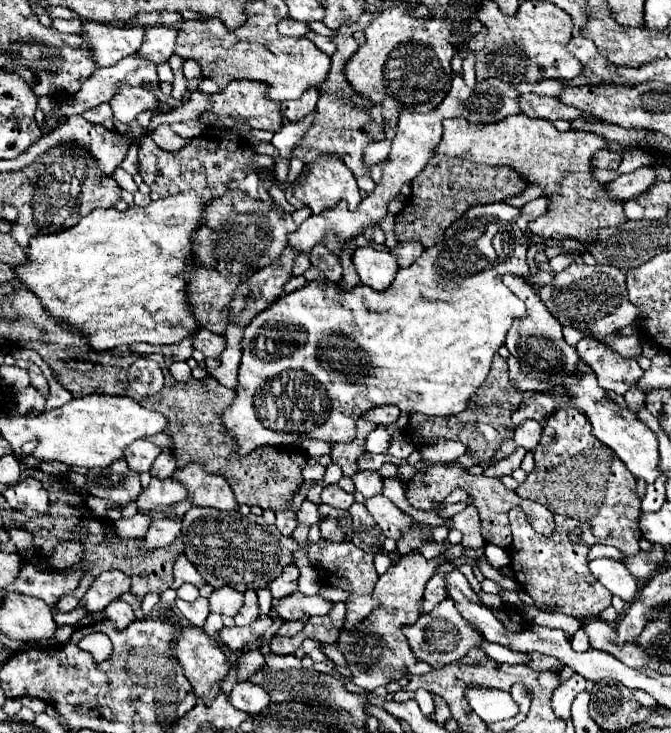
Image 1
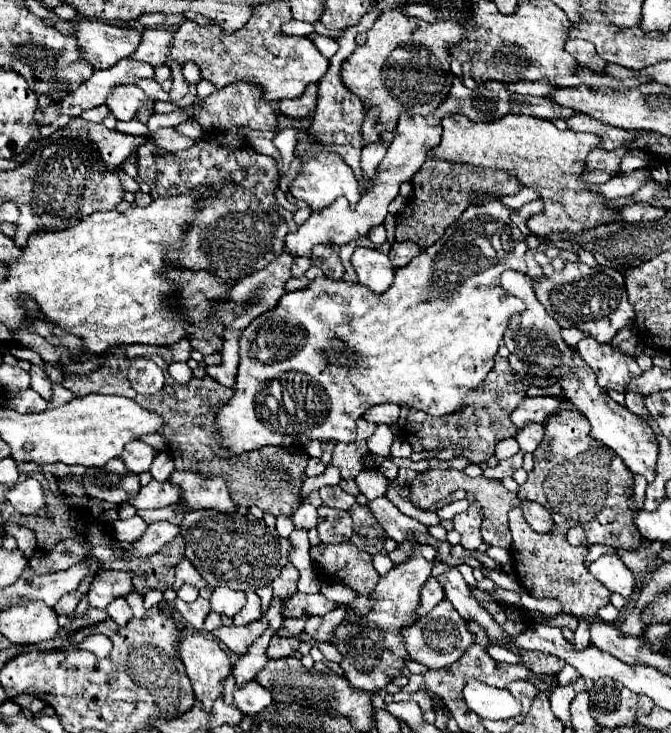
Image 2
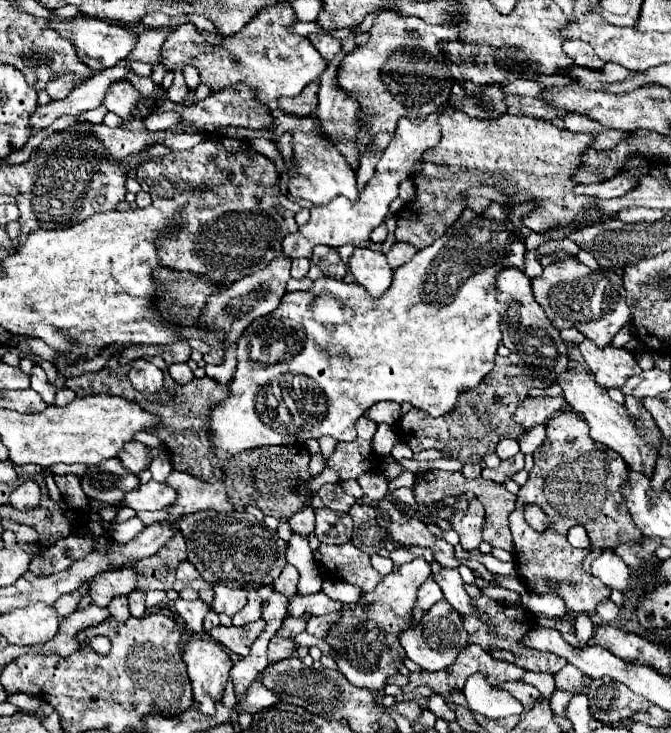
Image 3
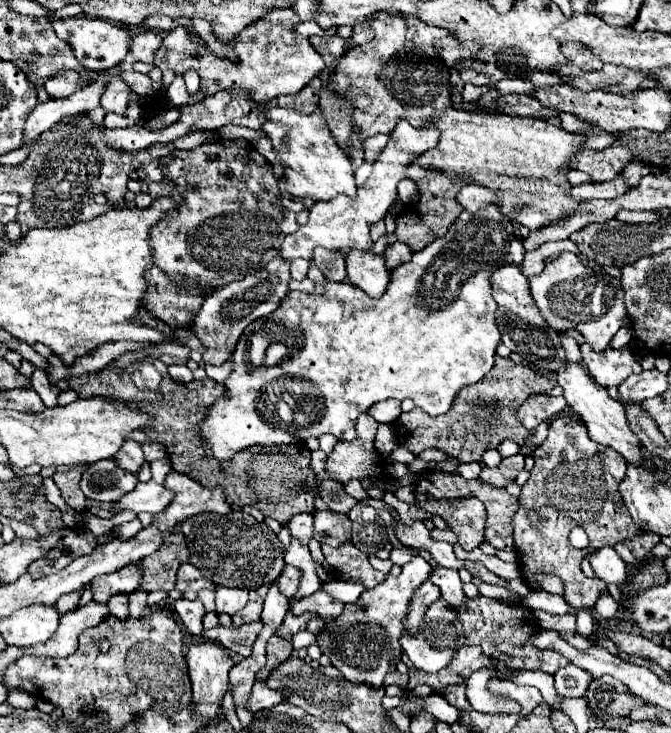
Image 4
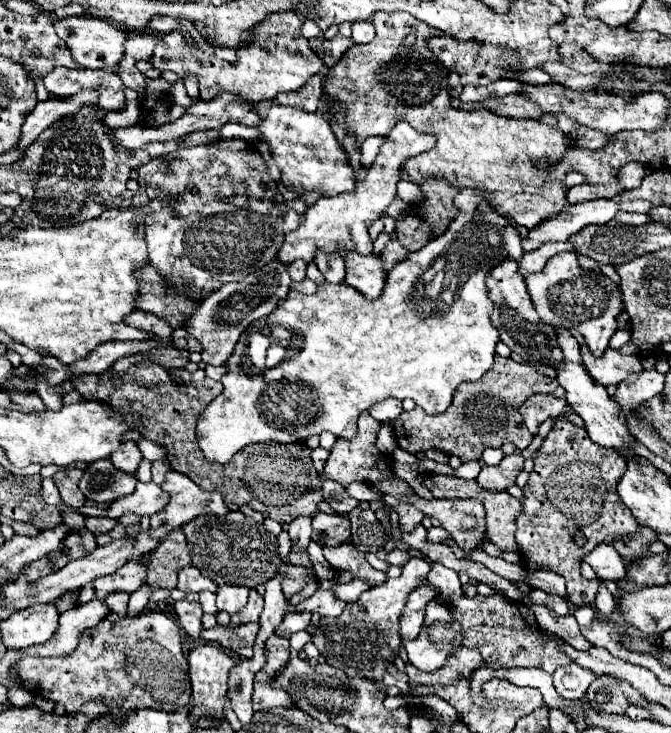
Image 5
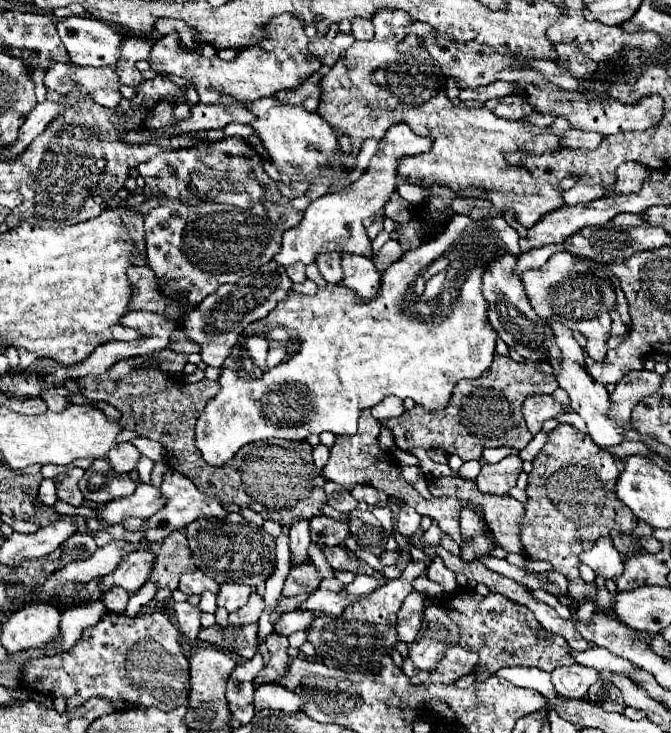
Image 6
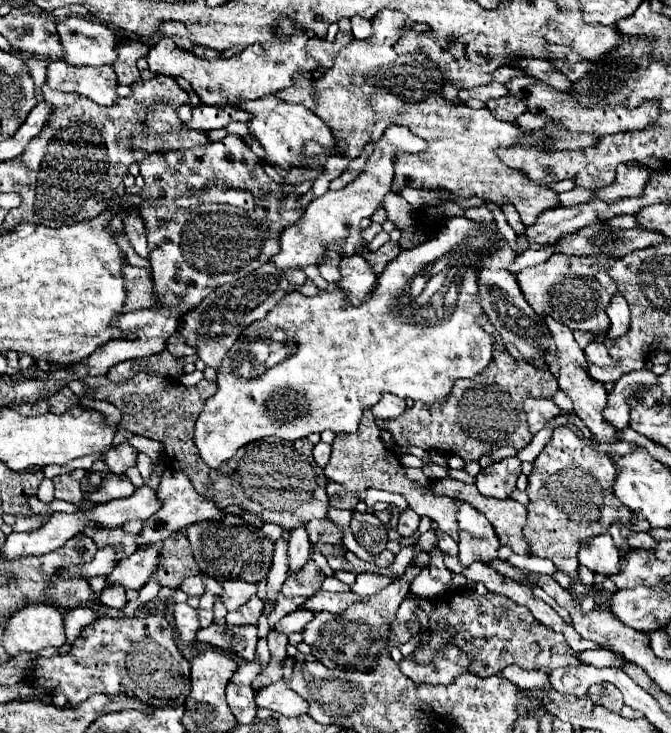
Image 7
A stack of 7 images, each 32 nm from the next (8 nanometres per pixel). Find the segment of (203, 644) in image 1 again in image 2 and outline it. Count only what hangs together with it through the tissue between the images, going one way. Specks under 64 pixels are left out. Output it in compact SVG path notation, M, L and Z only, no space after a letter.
M190 630L178 644L178 656L184 662L196 700L206 704L222 696L222 684L232 670L232 662L218 640L212 642L202 630Z

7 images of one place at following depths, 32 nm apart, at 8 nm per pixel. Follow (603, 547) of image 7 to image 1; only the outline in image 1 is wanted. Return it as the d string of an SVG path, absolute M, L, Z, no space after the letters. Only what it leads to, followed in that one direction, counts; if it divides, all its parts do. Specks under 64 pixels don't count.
M598 558L590 562L590 572L602 586L606 586L614 596L622 598L626 604L636 600L638 584L624 564L612 558Z

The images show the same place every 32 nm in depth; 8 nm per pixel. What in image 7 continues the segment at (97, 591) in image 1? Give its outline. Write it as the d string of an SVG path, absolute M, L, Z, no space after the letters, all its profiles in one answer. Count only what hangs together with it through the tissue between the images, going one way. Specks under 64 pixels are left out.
M156 546L138 548L134 554L130 554L128 558L120 560L120 564L116 564L112 574L106 576L106 586L120 584L126 590L140 590L156 570L158 556L160 552Z

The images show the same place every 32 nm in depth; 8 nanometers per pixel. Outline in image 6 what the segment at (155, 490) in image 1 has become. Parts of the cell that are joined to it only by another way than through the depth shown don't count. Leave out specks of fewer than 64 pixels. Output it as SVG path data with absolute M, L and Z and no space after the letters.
M140 482L132 496L124 496L124 498L112 500L104 508L100 508L98 510L98 518L106 520L110 524L120 524L122 518L128 518L128 516L150 518L160 508L164 508L164 504L166 504L166 498L162 496L158 486Z

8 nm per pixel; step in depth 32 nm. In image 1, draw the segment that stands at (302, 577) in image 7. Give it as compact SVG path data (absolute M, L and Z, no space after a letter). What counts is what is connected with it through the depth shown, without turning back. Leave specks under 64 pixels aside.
M290 564L288 568L284 568L284 572L270 584L270 592L274 598L284 598L290 596L292 592L296 592L298 588L298 568L294 564Z

